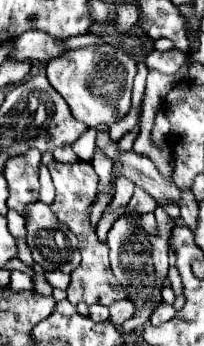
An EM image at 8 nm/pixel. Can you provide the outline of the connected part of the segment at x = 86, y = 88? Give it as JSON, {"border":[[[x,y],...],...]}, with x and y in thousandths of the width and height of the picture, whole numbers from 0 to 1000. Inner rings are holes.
{"border":[[[549,124],[363,142],[353,159],[314,159],[314,171],[255,171],[255,182],[225,194],[245,246],[314,280],[353,332],[451,373],[480,361],[549,361],[637,327],[657,217],[667,176],[608,136]]]}

